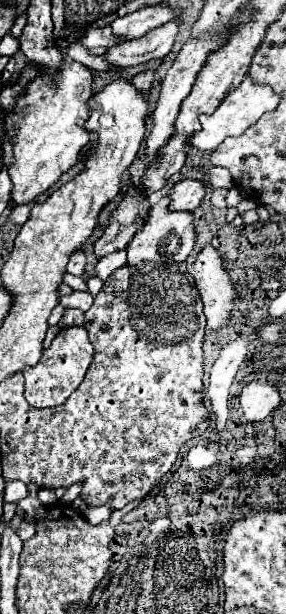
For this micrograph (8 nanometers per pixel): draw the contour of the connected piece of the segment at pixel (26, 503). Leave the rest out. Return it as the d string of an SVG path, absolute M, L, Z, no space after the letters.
M29 482L29 484L27 484L27 490L29 490L27 498L23 498L17 506L23 508L29 518L35 518L35 520L37 520L37 516L43 516L43 514L45 514L45 506L43 506L43 504L39 502L39 498L37 498L39 486L37 486L35 482Z

